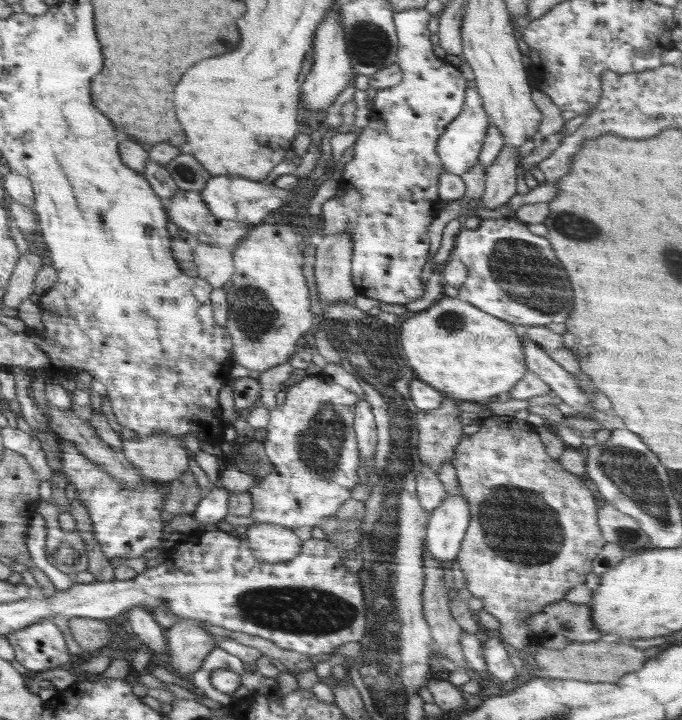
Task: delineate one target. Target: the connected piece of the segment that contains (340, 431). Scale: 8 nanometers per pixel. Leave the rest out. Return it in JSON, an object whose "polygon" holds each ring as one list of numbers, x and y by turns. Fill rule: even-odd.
{"polygon":[[327,374,308,375,302,382,286,389,284,404,269,413,266,426,264,452,274,464,275,471,261,478,260,484,250,488,254,506,250,516,254,523,272,523,288,529,300,526,319,526,325,517,338,513,338,507,352,498,351,492,357,484,360,468,354,410,359,398,351,388,340,386]]}

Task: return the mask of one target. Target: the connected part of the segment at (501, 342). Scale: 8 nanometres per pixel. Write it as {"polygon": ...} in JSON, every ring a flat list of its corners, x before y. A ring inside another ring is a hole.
{"polygon":[[443,296,423,312,408,318,399,331,399,344,417,380,424,381,445,396,458,401,482,404,495,400,498,395,508,393,528,372,515,326,483,312,458,296]]}

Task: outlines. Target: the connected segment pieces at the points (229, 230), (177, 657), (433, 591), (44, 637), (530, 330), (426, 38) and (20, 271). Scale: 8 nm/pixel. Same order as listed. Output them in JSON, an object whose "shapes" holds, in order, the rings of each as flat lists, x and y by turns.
{"shapes":[[[178,189,168,205,171,222,197,237,200,243,218,245,234,252,251,229,248,223,212,215,196,191]],[[190,619,178,620,166,630,168,636,168,655,172,672,180,678,190,679,202,664,212,647,216,647,216,638,202,626]],[[425,542,422,545,422,560,424,562,425,572,422,592,423,615,429,624,432,639,436,643,436,652,454,661,456,668,461,670,462,668,466,668,468,663,462,652,462,646,460,646,460,633,462,633,462,628,449,609,449,589,446,587,446,582,444,581,444,568,440,567,440,563,434,559,434,556,430,555,430,551,426,549]],[[50,618,8,633,6,638,14,649,16,662,20,662,29,671,38,673,62,666,70,660,64,634]],[[544,326,523,327,524,334,532,342,536,342,554,361,556,361,564,370,574,376,578,373,580,366,575,359,574,354,564,345,563,336,551,332]],[[412,8,394,13,394,24,398,40,397,62,400,70,402,70,402,80,400,84,392,88,377,90,368,124,363,128,362,132,358,135,358,139,356,139,356,143,354,143,354,157,344,166,339,186,343,189,344,194,342,196,334,196,330,200,327,200,321,208,322,219,318,228,319,236,338,235,342,231,348,231,350,233,350,239,352,239,351,281,356,287,358,294,364,294,368,298,375,298,380,302,386,302,386,304,407,305,410,302,414,302,414,300,418,300,425,292,426,285,422,283,422,268,427,262,428,248,430,246,428,226,430,226,432,220,441,211,439,206,438,183,439,176,444,172,442,162,440,162,438,152,436,152,436,143,438,143,438,139,440,139,440,135,442,135,444,129,446,129,446,125,450,124,460,115,462,107,464,106,466,89,471,85,470,82,464,79,464,76,460,73,460,69,446,64,445,59,438,59,434,55,434,48,430,41,431,33,428,29,430,18,432,18,432,14,425,8]],[[34,250,22,253,14,267,14,274,10,277,10,284,5,288,3,305,20,308,22,300,34,293,35,277,42,266,42,259]]]}

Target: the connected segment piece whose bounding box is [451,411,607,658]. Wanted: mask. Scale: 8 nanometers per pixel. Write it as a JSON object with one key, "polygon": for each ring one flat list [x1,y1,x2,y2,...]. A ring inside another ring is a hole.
{"polygon":[[495,411,495,415,491,417,486,416,481,419,480,429,472,435,462,435,460,443,455,446,451,463,456,468,456,478,458,479,461,493,468,501,468,508,470,511,470,522,466,529,466,534,461,542,458,556,454,563,462,570,466,577,466,589,472,593,472,597,480,599,483,609,492,614,498,622,500,622,500,634,502,640,509,646,510,650,515,653,528,657,526,644,532,639,530,634,530,627,524,623,524,620,532,614,542,612,542,608,548,604,554,604,563,600,566,594,578,586,578,584,586,583,586,576,592,572,592,560,604,548,606,539,602,536,602,531,598,526,596,499,593,498,592,491,584,484,583,477,574,475,561,466,558,461,554,461,546,453,546,448,536,432,536,422,534,420,527,421,526,419,519,419,515,415,504,416]]}

